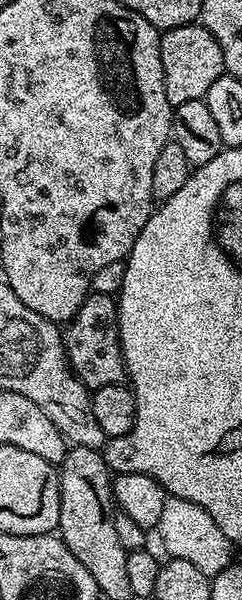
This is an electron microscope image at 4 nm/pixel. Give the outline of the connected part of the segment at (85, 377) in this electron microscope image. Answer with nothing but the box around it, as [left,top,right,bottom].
[63,293,127,392]

